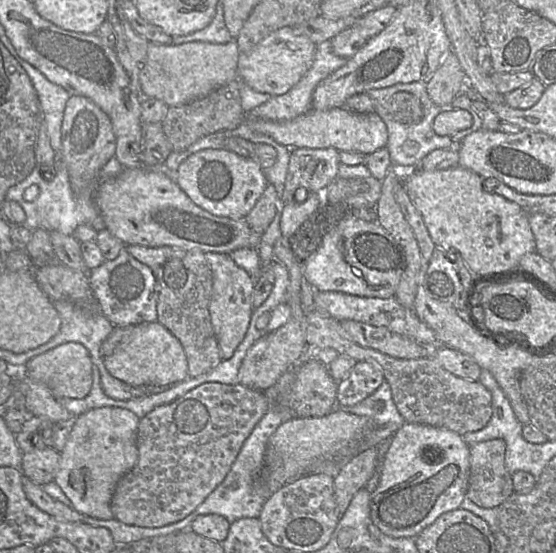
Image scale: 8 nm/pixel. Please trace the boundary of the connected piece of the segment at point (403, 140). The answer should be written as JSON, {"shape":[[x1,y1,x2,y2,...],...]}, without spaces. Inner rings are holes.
{"shape":[[413,81,409,83,397,83,385,88,371,89,364,93,367,93,373,101,375,105,375,113,377,113,385,122,388,130,388,142,386,148,389,150,393,165,401,168,401,172,416,169,419,162,433,150,455,147,451,136,440,136,433,130,433,121,435,117,442,112,444,108,452,107,441,107,435,104,427,93,426,82],[403,91,412,93,420,100,423,107,423,119,421,122,414,125,403,125,390,117,390,114,388,113,388,99,397,92]]}

